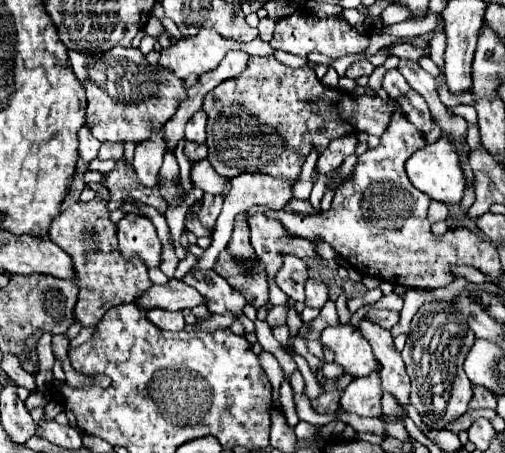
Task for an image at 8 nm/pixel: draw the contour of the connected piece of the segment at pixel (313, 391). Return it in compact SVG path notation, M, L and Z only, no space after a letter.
M292 353L292 359L296 361L296 365L298 365L298 369L300 369L302 377L304 377L304 381L306 381L306 395L308 395L310 399L320 397L324 391L322 391L318 379L316 379L316 375L314 375L312 369L308 367L308 361L306 361L302 355L298 355L298 353Z

